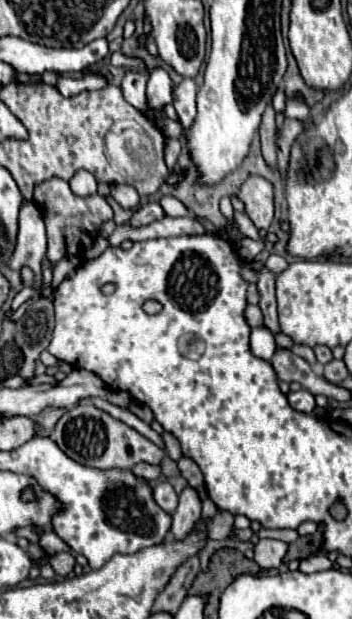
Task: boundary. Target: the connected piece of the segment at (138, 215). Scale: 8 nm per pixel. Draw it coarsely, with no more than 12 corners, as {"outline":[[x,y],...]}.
{"outline":[[147,203],[127,221],[131,227],[149,225],[165,213],[159,203]]}

